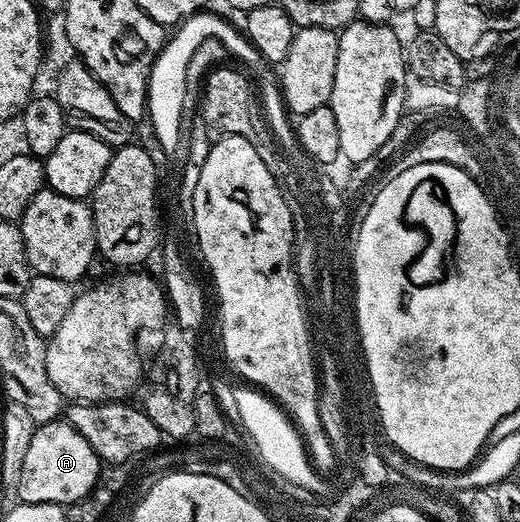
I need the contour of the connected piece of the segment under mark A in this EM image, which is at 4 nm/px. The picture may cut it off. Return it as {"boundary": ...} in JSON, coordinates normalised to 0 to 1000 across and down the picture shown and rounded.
{"boundary":[[[127,807],[79,810],[69,820],[58,852],[50,858],[50,883],[42,883],[42,906],[35,950],[40,964],[112,964],[137,967],[163,956],[196,916],[194,879],[173,856],[173,845],[150,830]]]}

